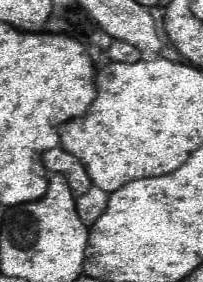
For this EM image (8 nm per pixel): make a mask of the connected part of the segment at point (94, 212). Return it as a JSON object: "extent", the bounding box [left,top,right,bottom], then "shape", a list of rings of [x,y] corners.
{"extent":[77,186,109,228],"shape":[[[91,186],[83,196],[77,198],[77,216],[83,220],[87,228],[91,228],[93,222],[101,216],[101,212],[105,210],[107,198],[109,194],[97,186]]]}

